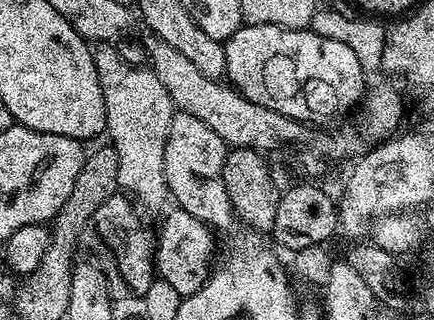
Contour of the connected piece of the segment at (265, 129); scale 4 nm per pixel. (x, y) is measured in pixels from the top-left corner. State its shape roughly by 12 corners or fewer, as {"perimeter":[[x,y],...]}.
{"perimeter":[[176,47],[144,48],[175,110],[227,146],[267,151],[311,141],[326,159],[363,152],[204,75]]}

